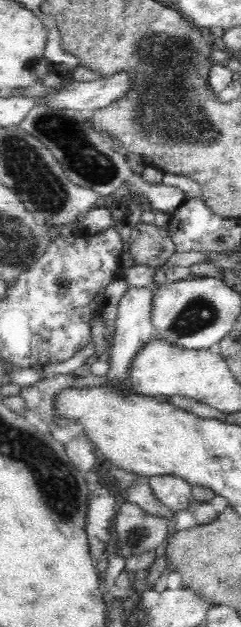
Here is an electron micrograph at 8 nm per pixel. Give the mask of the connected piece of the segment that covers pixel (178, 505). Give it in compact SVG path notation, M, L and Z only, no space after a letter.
M155 476L148 478L148 485L154 498L177 514L187 509L192 501L190 486L184 479L175 476Z

